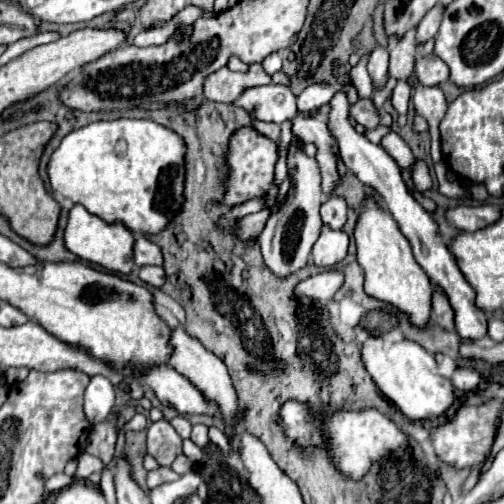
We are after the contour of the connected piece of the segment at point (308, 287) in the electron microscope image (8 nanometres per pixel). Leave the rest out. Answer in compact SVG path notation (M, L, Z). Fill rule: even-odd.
M324 270L320 274L310 276L304 282L300 282L296 286L294 296L298 298L298 296L306 294L312 300L324 300L324 302L328 302L328 300L332 300L332 296L336 294L336 290L342 284L344 284L344 274L340 270Z

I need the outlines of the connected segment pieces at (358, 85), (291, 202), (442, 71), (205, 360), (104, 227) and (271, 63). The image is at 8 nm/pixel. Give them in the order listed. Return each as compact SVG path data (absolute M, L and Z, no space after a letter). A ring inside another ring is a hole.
M370 54L360 56L360 62L356 66L352 66L352 70L350 70L350 82L356 88L358 98L370 98L372 96L372 78L366 70L368 58L370 58Z
M292 140L288 144L286 164L288 164L288 176L290 176L290 190L286 194L286 202L280 206L278 212L274 212L268 218L264 230L258 238L266 266L280 278L286 278L290 272L306 266L310 250L312 250L314 242L318 240L318 234L322 228L318 210L322 206L322 200L326 200L326 196L322 194L322 188L320 188L322 176L320 176L316 158L306 156L304 148L300 148L298 144L300 144L300 140Z
M436 54L418 58L414 66L414 74L424 86L438 86L450 78L448 66Z
M172 328L172 336L170 342L172 344L172 356L170 356L170 366L182 374L184 378L188 378L208 402L214 402L220 410L220 416L224 420L228 420L230 416L234 416L238 412L238 400L236 400L236 390L232 386L230 374L224 366L224 362L220 358L216 358L212 352L208 352L196 338L192 338L190 334L186 334L182 328Z
M74 204L74 208L68 212L68 222L64 228L64 246L72 254L76 254L80 260L98 264L112 272L128 274L134 266L134 260L132 260L134 234L128 228L124 228L122 224L106 224L102 218L90 214L80 204Z
M274 52L272 56L268 56L268 58L262 62L262 66L264 66L264 72L266 72L268 76L272 76L272 74L280 72L280 68L282 68L282 58Z

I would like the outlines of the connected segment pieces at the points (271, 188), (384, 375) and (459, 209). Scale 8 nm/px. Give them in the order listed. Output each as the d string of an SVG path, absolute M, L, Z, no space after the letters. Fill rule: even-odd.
M240 128L230 138L230 150L226 156L226 162L230 164L230 174L226 180L226 196L222 204L238 206L250 198L266 196L266 206L274 206L278 188L272 184L274 178L274 164L278 160L278 146L274 140L260 136L254 128Z
M368 336L360 344L360 354L364 368L368 370L368 374L372 376L374 384L384 394L384 398L390 400L394 406L398 406L400 412L410 420L444 416L446 410L454 404L452 382L438 372L434 356L428 354L420 344L412 340L402 340L390 344L388 348L382 348L380 336Z
M456 206L446 212L448 222L458 228L460 232L476 232L480 228L486 228L488 224L494 224L500 218L502 208L500 206Z

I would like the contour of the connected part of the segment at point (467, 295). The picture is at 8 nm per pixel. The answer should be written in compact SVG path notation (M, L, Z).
M338 90L332 96L332 100L330 100L330 110L326 114L326 124L328 124L328 130L330 130L332 138L338 144L338 156L340 156L340 160L346 164L346 168L350 172L354 172L358 176L360 182L372 186L382 196L386 208L390 210L390 214L398 222L398 226L400 226L402 234L406 236L406 240L410 242L412 254L414 254L416 262L424 268L424 272L428 274L430 282L436 284L436 286L440 286L446 292L446 296L450 300L450 306L454 310L454 324L456 324L458 336L462 340L476 340L476 338L484 336L486 334L486 326L488 326L488 316L486 316L486 312L482 312L480 308L476 308L476 304L474 304L476 292L468 284L468 280L464 278L464 274L460 272L460 268L456 264L456 258L450 252L450 248L442 242L442 236L438 232L438 224L412 198L412 194L408 192L408 188L406 188L406 184L402 180L402 174L400 174L398 164L378 144L368 142L360 132L354 130L354 126L348 120L350 118L348 110L350 110L350 104L348 104L346 92L344 90Z

